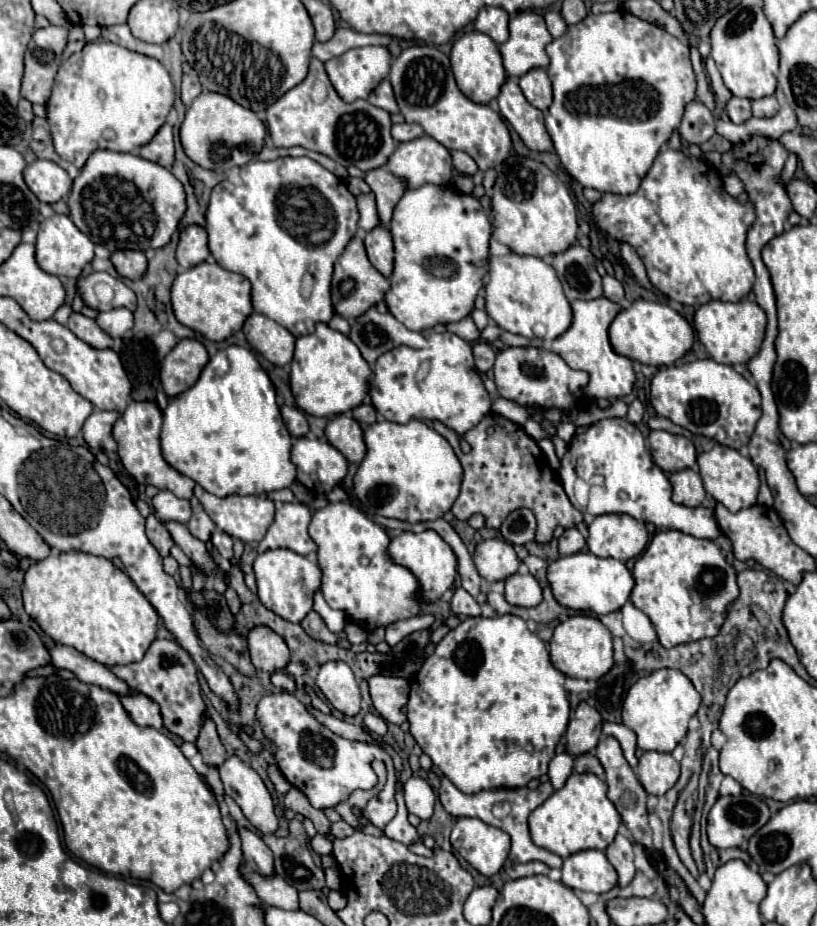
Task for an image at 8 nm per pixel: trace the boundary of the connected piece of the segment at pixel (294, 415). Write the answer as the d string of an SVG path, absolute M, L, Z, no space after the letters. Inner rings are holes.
M282 406L280 410L282 410L282 418L286 422L286 428L292 436L300 438L300 436L308 434L308 420L302 410L298 410L296 406Z

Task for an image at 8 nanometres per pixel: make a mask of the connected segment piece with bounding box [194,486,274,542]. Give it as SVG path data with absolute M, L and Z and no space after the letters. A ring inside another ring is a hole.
M202 486L194 488L194 496L200 500L200 504L204 506L204 510L208 510L208 516L212 518L212 522L224 530L228 536L238 538L242 542L260 542L260 538L264 538L268 526L272 524L274 518L274 502L262 496L228 496L228 498L218 498L210 492L206 492Z

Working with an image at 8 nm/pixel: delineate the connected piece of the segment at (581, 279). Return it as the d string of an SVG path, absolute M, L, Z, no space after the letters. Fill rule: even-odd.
M570 246L566 252L554 254L552 268L556 270L570 302L596 300L602 296L602 280L596 272L596 260L588 248Z

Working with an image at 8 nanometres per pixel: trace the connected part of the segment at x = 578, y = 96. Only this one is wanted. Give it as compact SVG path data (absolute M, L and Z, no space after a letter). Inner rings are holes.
M618 10L618 12L610 12L610 14L588 14L582 22L574 24L568 28L568 32L556 40L552 40L546 48L548 56L550 56L550 66L548 66L548 76L552 80L552 88L554 88L554 102L550 106L550 112L546 116L546 130L554 142L556 154L564 166L564 170L578 180L582 186L586 188L594 188L598 192L612 192L612 194L632 194L638 190L640 180L646 176L648 168L652 166L656 154L660 152L660 148L668 142L672 130L680 124L682 120L682 112L684 112L684 104L688 104L690 100L696 98L696 78L694 78L694 70L690 64L690 50L688 50L688 42L680 42L678 38L672 38L672 34L668 34L664 28L644 22L640 18L636 18L634 14L626 12L626 10Z

